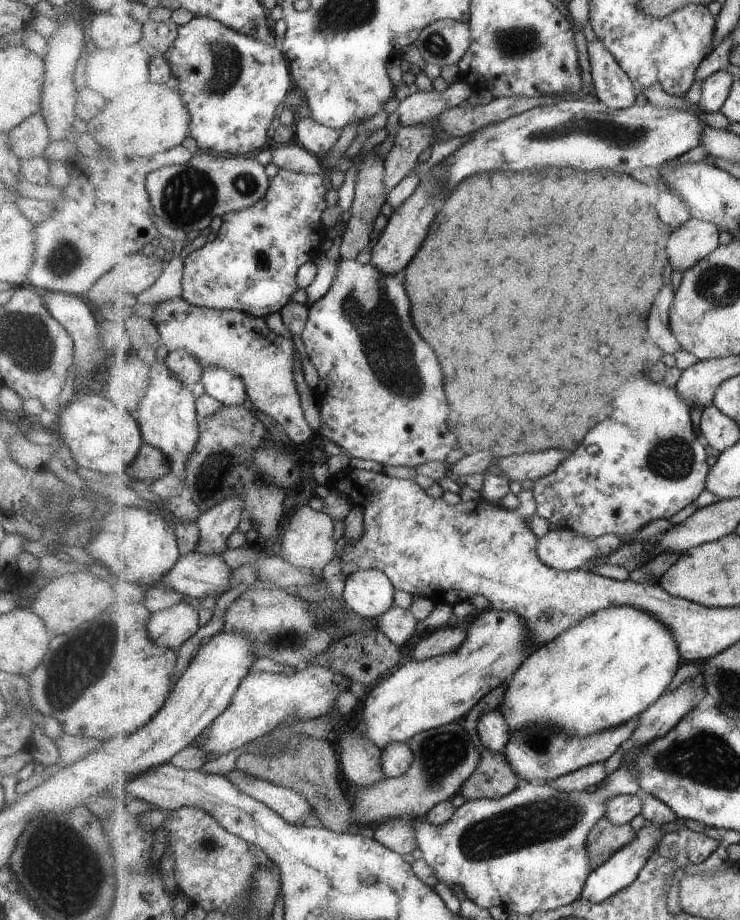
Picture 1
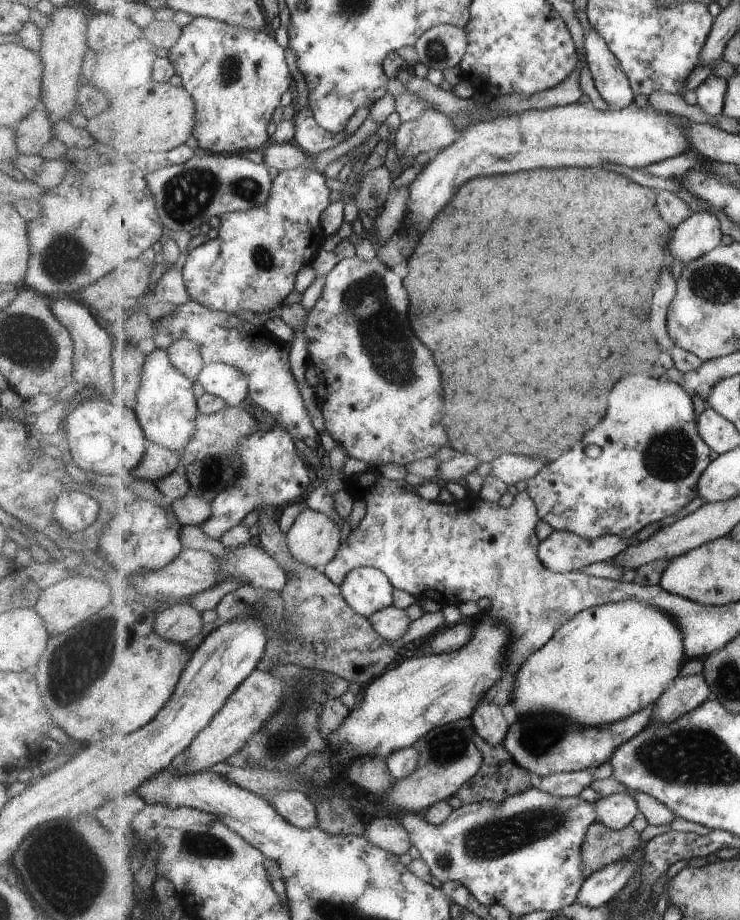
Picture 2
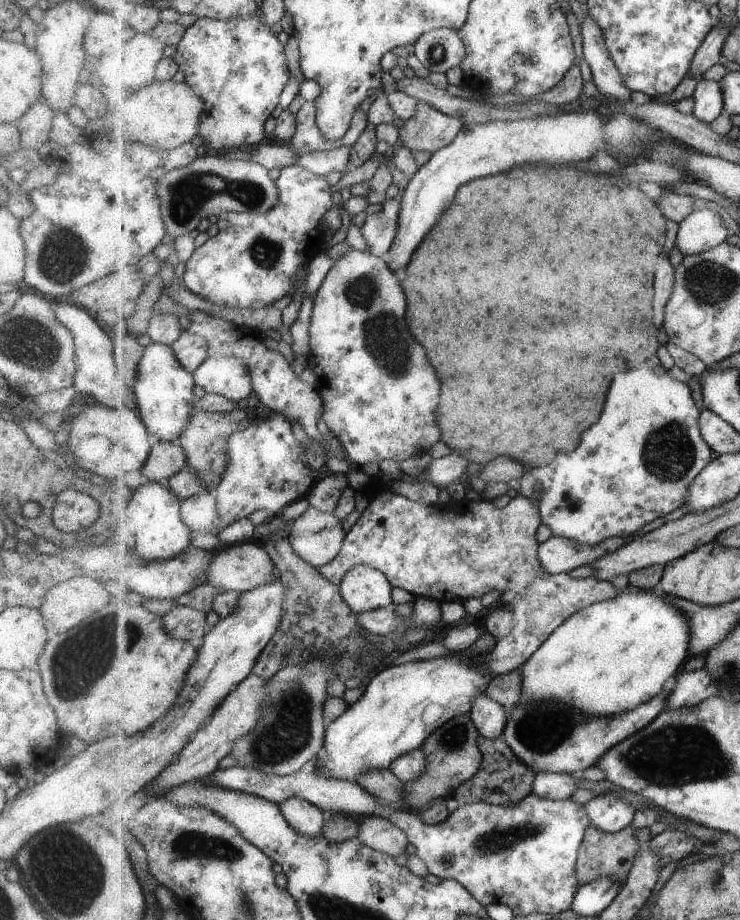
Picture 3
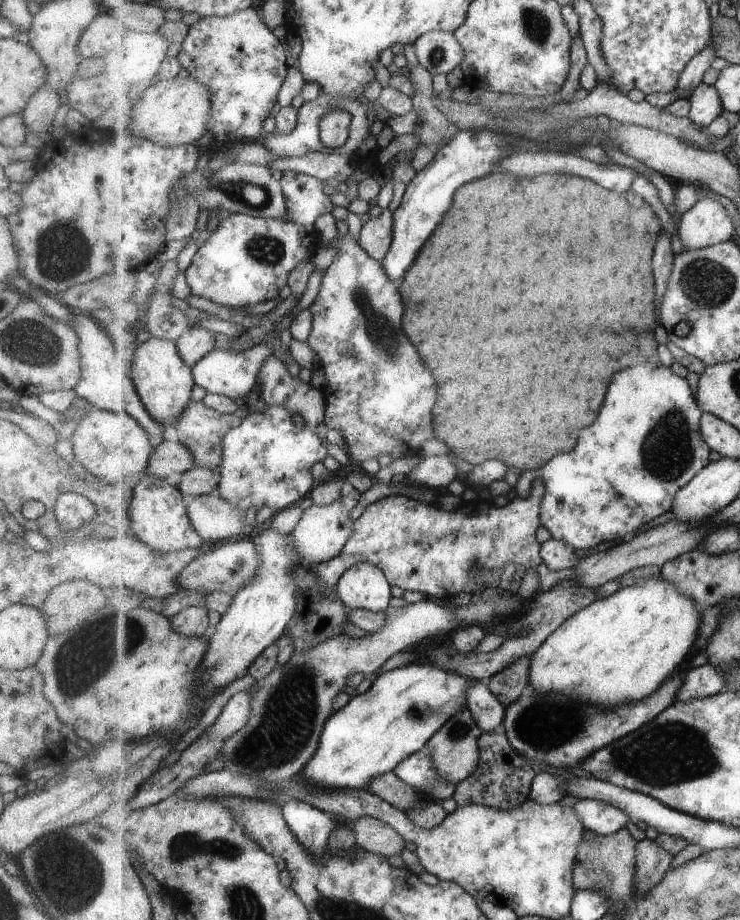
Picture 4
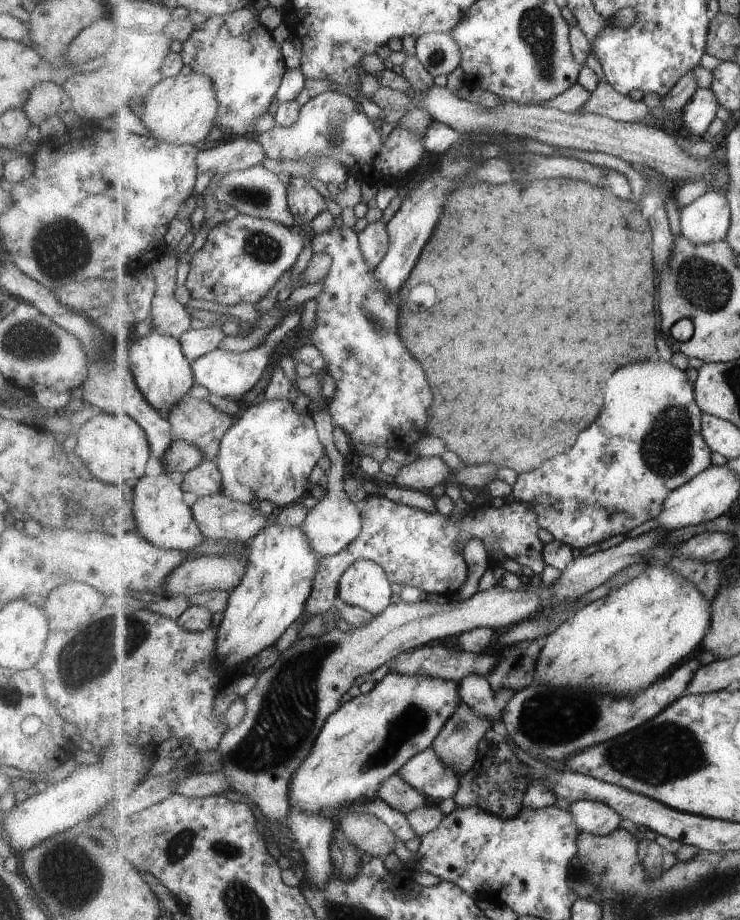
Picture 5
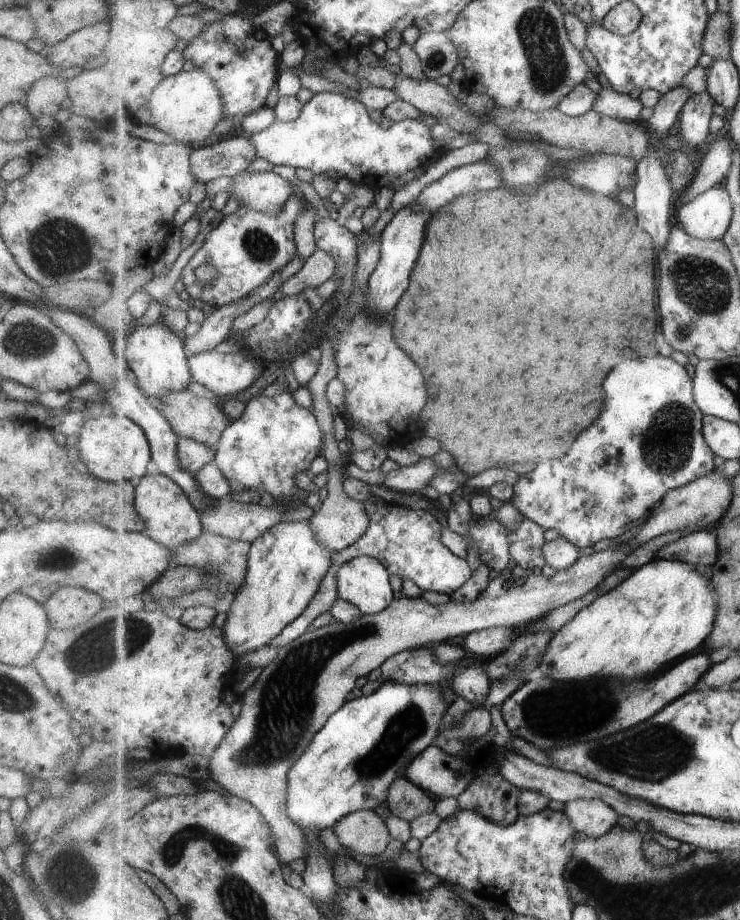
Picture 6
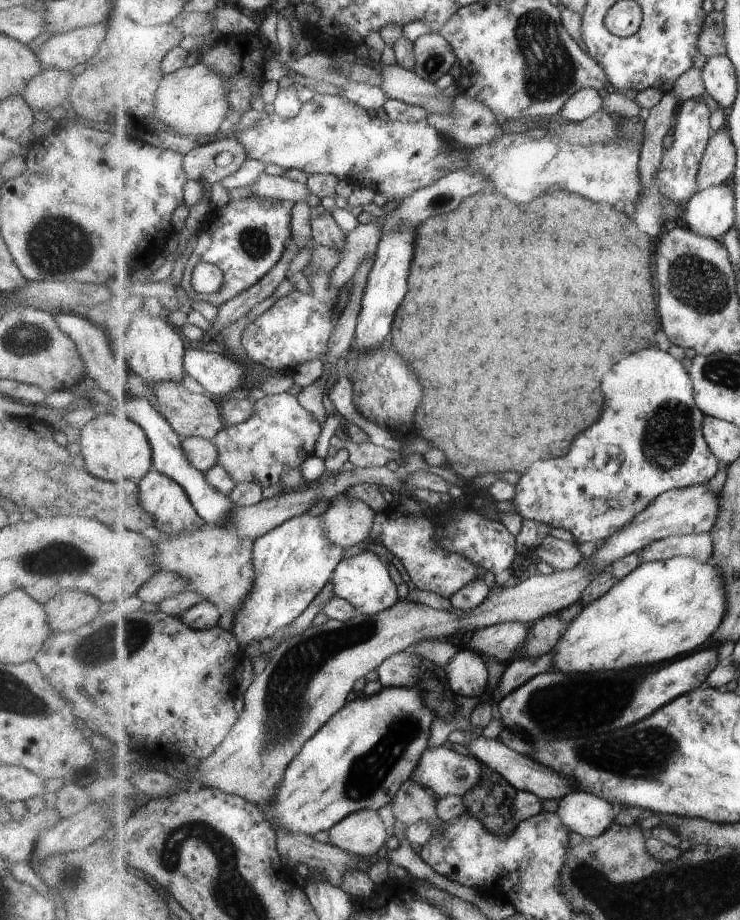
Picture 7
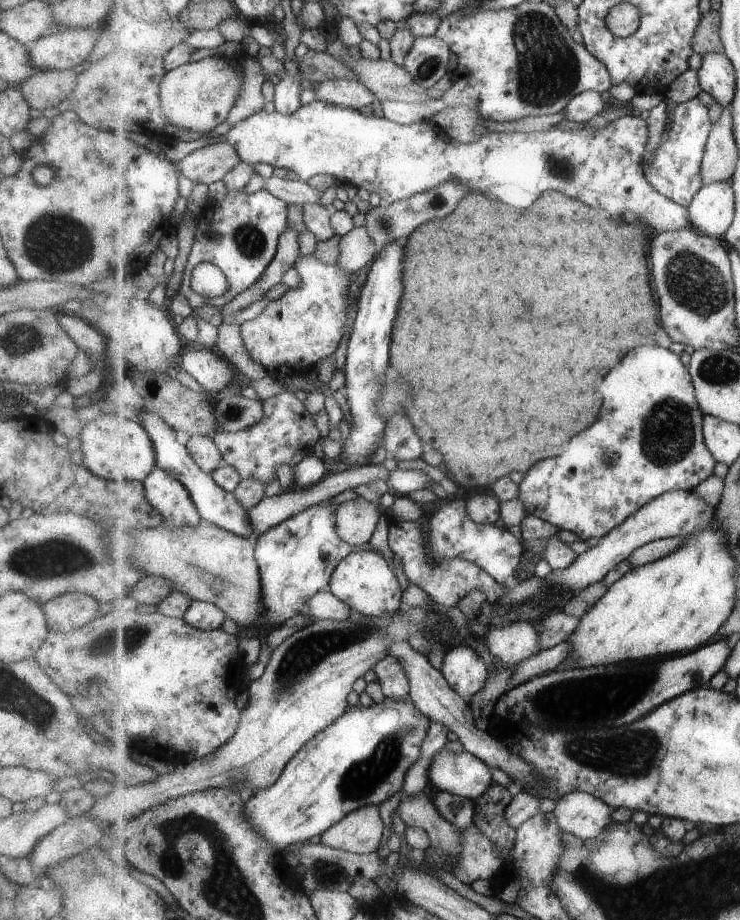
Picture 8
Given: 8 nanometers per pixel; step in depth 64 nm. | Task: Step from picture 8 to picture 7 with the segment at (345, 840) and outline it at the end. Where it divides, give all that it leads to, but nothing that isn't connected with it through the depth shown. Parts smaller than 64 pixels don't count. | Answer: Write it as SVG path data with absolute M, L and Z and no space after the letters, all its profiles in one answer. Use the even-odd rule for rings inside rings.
M362 810L350 814L330 829L328 834L331 844L359 856L377 856L377 852L385 846L385 843L388 846L387 830L376 810Z

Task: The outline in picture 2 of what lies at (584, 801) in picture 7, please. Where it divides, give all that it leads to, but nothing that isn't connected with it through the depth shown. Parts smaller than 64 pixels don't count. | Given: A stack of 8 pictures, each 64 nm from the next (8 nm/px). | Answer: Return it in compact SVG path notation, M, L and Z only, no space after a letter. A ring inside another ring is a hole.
M625 792L597 798L597 821L613 830L621 830L633 822L640 812L637 800Z

